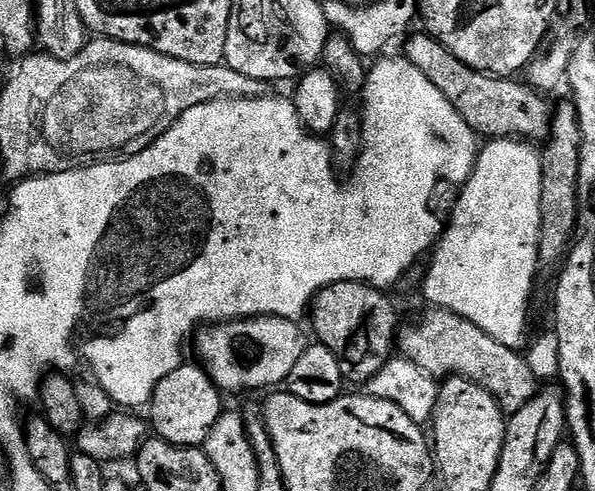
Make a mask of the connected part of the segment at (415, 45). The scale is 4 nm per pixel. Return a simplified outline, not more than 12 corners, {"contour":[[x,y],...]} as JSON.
{"contour":[[430,33],[402,56],[483,139],[551,135],[553,105],[461,63]]}

